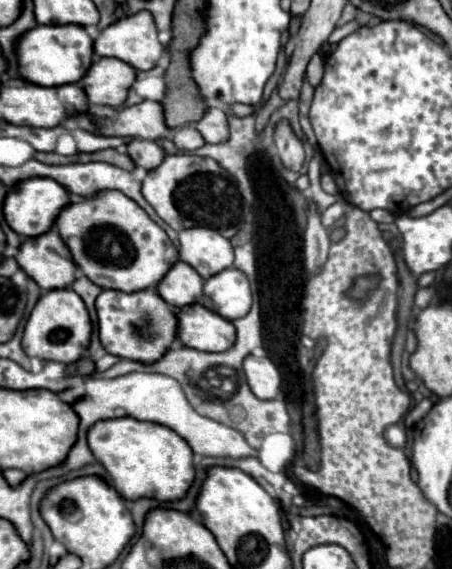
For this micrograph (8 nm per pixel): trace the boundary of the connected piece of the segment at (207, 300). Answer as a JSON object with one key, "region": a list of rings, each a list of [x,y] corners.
{"region":[[[235,267],[213,275],[205,281],[201,305],[217,311],[229,321],[245,317],[251,309],[251,287],[247,275]]]}

